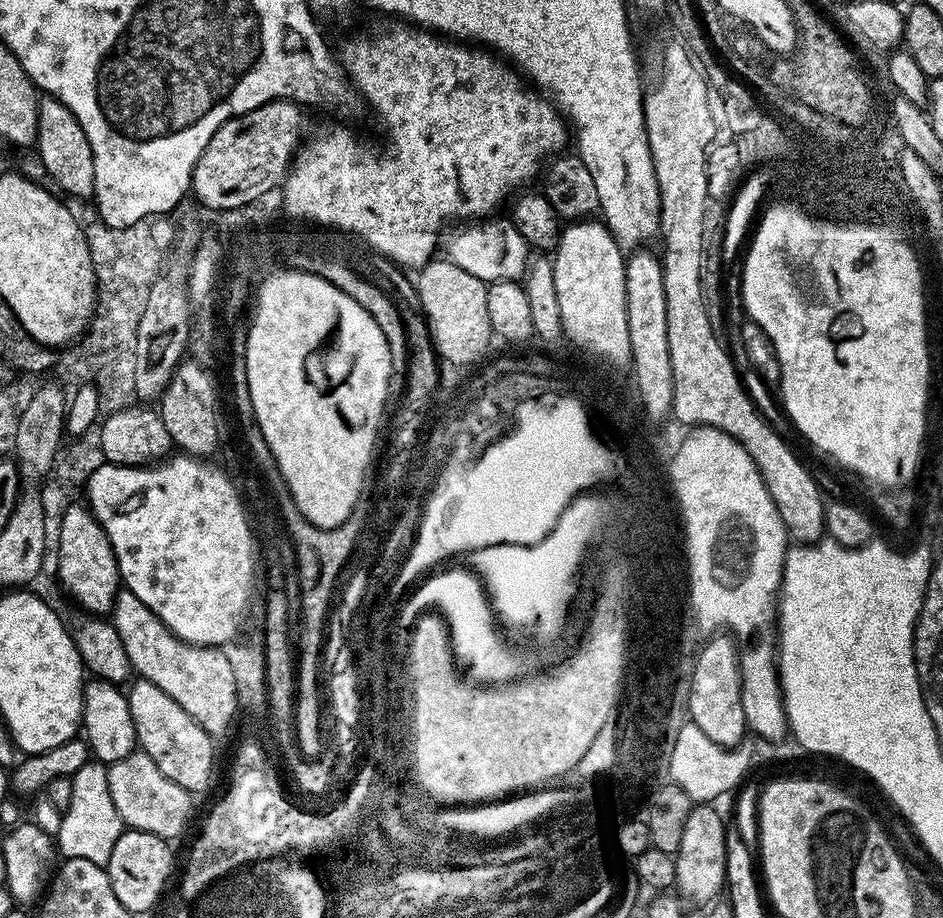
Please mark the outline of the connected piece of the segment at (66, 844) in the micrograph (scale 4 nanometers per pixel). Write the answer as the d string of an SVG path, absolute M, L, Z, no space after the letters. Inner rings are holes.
M90 760L73 776L72 800L61 820L56 833L59 853L66 858L82 857L96 865L106 866L114 843L124 831L124 823L110 797L108 769L101 762Z

